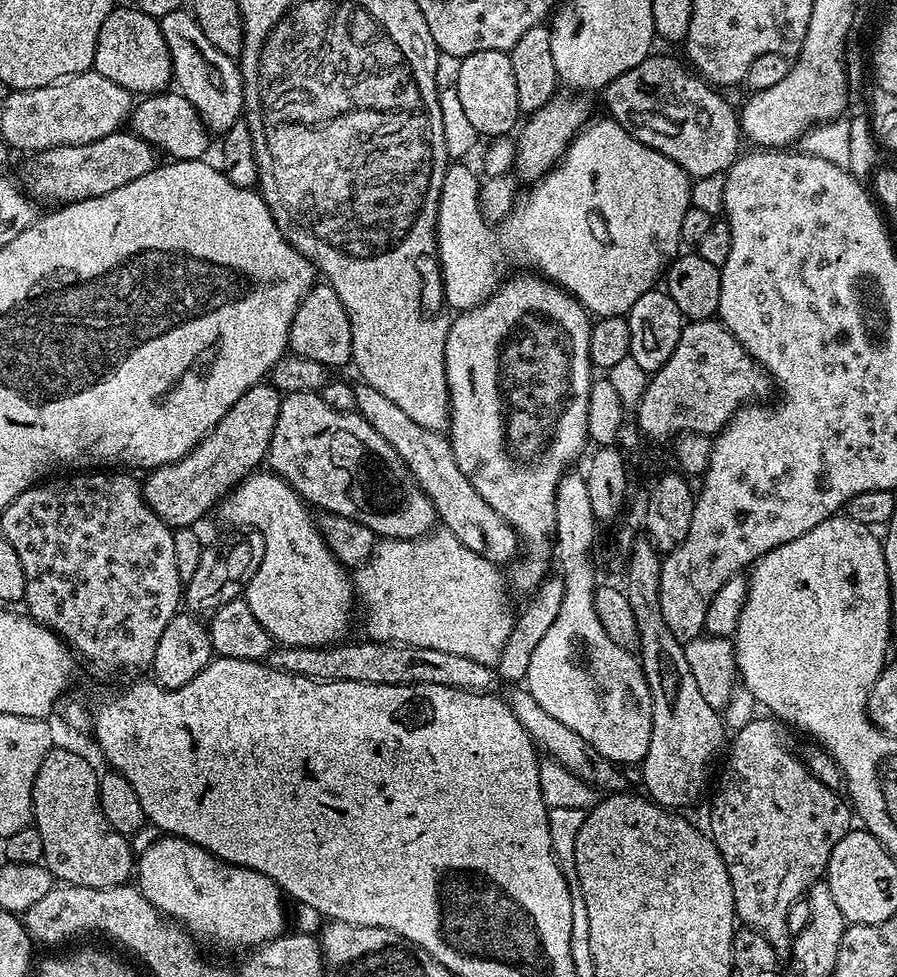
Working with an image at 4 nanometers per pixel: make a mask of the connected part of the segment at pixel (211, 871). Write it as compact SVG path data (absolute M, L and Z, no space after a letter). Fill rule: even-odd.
M161 835L147 850L139 853L134 872L137 877L140 875L138 887L142 895L162 915L173 922L179 922L183 931L201 945L209 944L212 948L240 948L243 944L259 946L276 939L285 931L286 900L273 880L266 878L266 874L258 874L258 870L228 864L205 848L200 848L180 836Z

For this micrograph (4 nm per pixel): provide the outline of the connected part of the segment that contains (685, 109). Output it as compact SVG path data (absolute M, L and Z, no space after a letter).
M650 54L602 89L607 115L638 142L678 162L689 178L727 173L742 152L737 113L733 109L731 112L727 102L716 93L719 91L695 71L680 65L672 56L656 55Z

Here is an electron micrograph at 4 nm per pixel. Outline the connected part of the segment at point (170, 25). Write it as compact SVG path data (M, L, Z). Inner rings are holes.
M179 8L162 16L160 29L171 51L173 83L177 91L198 110L211 133L223 134L243 115L244 83L239 63L207 41L189 9Z

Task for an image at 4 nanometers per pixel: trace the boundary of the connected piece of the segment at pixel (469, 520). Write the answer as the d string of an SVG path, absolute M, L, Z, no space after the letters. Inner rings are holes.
M360 382L355 385L355 389L355 411L364 416L366 422L370 422L370 426L374 426L374 430L378 430L378 434L382 434L382 438L386 438L386 442L390 442L390 446L394 446L394 450L398 452L398 458L402 458L402 462L406 462L410 474L416 479L417 486L430 498L436 511L436 519L446 531L454 534L454 538L458 538L458 542L462 542L462 546L470 546L470 550L474 550L474 554L482 554L482 558L486 558L492 564L504 566L504 563L507 565L509 562L515 561L518 556L516 531L511 524L506 523L502 514L498 514L498 510L494 510L494 506L490 506L490 502L486 502L486 498L482 498L482 494L478 494L478 490L474 490L474 486L470 486L470 478L466 478L466 474L462 474L462 470L458 470L458 462L454 462L449 437L439 432L432 432L426 426L418 426L418 422L414 422L414 418L410 418L399 406L394 406L394 402L390 402L390 398L382 398L382 394L378 394L378 390L374 390L374 386Z

